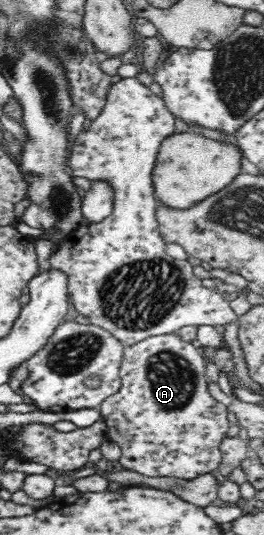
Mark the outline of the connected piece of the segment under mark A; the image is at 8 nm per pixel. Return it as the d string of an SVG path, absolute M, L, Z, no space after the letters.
M177 332L143 339L143 341L133 343L133 345L124 350L124 359L120 368L120 375L122 383L121 390L111 398L107 398L100 406L99 411L107 424L105 432L107 432L108 439L118 442L122 449L122 455L118 461L123 470L135 471L140 475L149 477L196 479L201 475L213 473L214 470L218 469L222 458L219 446L222 439L226 437L225 433L231 425L229 420L227 420L229 409L211 397L211 393L209 393L209 388L207 387L208 377L206 375L205 361L203 357L201 357L197 347L193 347L188 341L184 341L182 336L178 335Z

